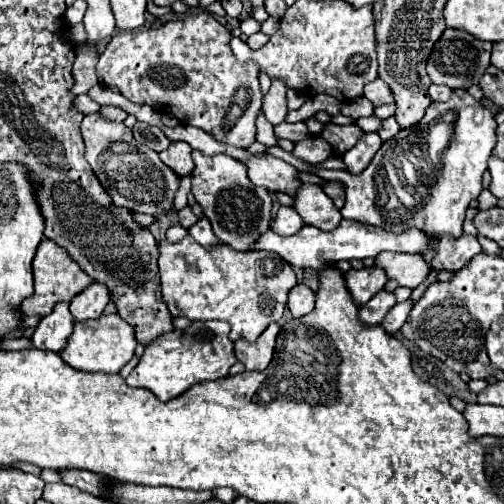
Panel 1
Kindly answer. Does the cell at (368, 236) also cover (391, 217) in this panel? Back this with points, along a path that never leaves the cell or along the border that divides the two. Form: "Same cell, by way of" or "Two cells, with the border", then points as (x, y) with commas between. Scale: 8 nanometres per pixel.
Two cells, with the border (343, 218), (367, 223), (374, 227), (381, 227), (390, 233), (400, 234), (408, 229), (416, 228), (422, 230), (422, 233), (427, 235)

